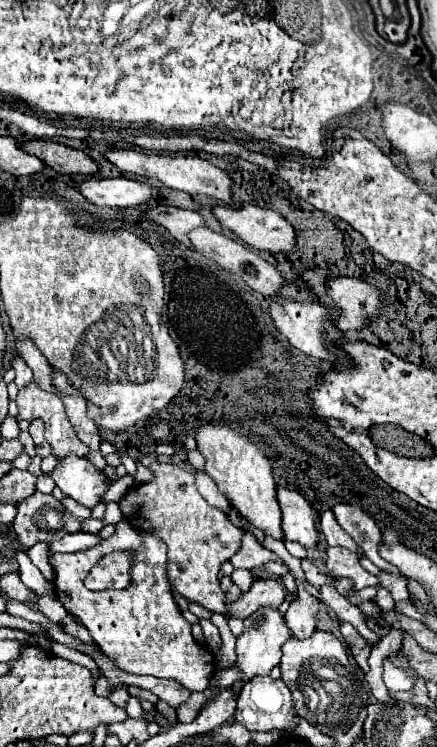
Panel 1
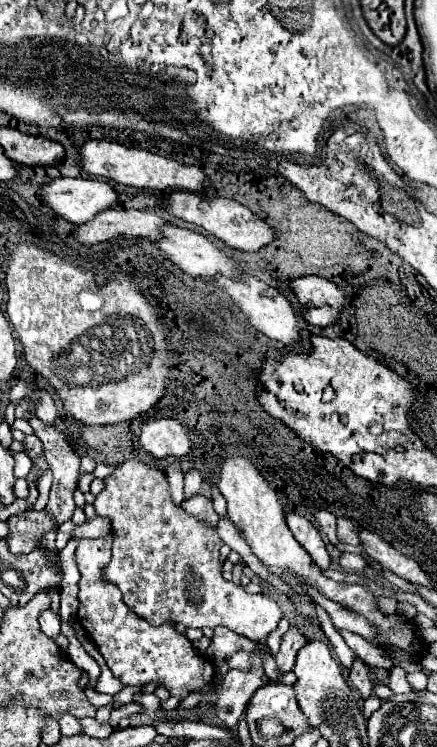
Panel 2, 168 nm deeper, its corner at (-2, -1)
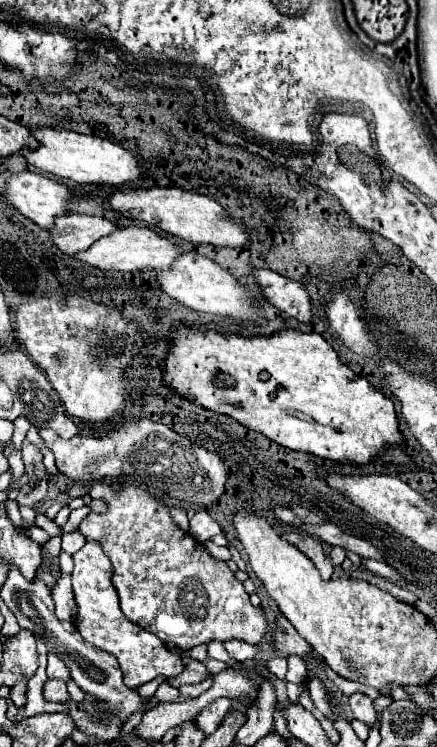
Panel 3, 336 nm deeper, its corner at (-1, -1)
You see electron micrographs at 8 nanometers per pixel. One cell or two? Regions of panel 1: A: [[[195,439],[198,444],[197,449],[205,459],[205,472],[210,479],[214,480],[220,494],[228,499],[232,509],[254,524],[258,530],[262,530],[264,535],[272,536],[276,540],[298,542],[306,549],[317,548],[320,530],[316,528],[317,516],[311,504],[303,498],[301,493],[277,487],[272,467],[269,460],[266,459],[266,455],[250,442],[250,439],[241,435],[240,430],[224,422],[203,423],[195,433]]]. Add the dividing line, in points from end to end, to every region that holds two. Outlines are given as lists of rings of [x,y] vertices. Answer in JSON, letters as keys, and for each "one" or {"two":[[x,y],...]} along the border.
{"A":{"two":[[277,487],[276,499],[281,512],[281,530],[284,533],[285,539]]}}

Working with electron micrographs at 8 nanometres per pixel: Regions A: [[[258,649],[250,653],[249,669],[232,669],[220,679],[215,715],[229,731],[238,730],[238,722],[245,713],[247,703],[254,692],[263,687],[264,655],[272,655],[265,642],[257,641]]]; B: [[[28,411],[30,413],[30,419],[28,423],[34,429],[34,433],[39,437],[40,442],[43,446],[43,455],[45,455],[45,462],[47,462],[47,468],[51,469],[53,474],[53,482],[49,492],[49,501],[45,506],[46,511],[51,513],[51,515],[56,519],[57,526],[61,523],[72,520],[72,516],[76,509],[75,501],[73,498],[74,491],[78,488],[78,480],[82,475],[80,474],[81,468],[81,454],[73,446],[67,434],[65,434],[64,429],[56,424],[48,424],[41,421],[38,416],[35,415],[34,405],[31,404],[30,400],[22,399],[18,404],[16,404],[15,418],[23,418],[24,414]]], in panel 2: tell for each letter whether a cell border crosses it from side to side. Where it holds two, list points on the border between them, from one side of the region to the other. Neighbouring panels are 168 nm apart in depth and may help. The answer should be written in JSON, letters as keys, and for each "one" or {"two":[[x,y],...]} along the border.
{"A":"one","B":"one"}

